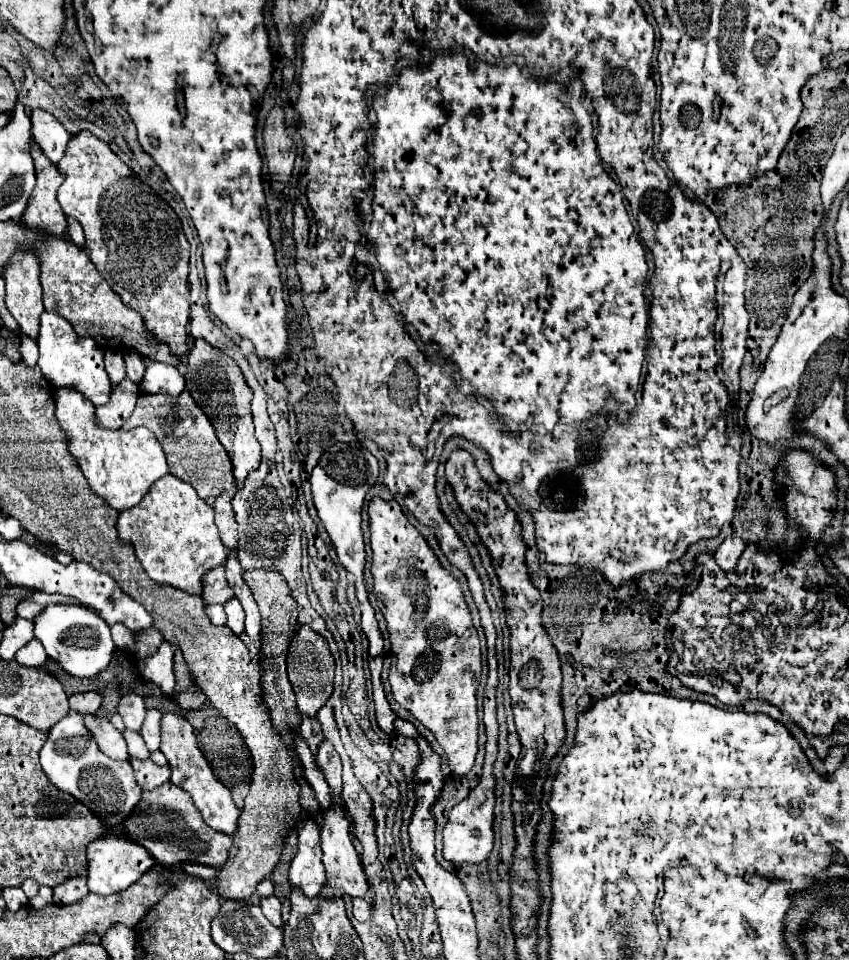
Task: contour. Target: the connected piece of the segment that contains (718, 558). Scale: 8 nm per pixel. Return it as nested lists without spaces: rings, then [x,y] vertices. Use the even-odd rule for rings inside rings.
[[[725,538],[715,552],[715,562],[726,572],[737,566],[739,556],[743,554],[746,544],[741,538]]]

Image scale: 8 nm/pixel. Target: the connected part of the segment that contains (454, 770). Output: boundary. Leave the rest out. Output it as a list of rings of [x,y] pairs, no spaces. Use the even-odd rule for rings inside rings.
[[[373,498],[369,502],[369,546],[373,550],[373,564],[371,564],[371,574],[373,574],[373,592],[375,596],[381,600],[383,604],[383,616],[385,616],[385,622],[387,622],[387,632],[389,632],[389,642],[391,642],[391,670],[389,670],[389,686],[391,686],[391,694],[393,698],[403,706],[407,708],[429,732],[435,734],[437,742],[443,746],[445,750],[445,758],[449,762],[449,768],[451,768],[451,774],[457,774],[457,776],[465,776],[471,768],[473,768],[473,762],[475,762],[475,754],[477,754],[477,698],[475,698],[475,690],[477,690],[477,684],[479,684],[479,678],[481,678],[481,650],[479,650],[479,638],[477,638],[477,630],[473,628],[473,622],[471,622],[471,614],[469,614],[469,608],[465,604],[465,598],[463,598],[463,592],[461,592],[461,586],[457,582],[457,578],[447,572],[435,558],[433,550],[429,548],[429,544],[425,542],[425,538],[407,522],[401,506],[395,502],[395,500],[381,500],[381,498]]]

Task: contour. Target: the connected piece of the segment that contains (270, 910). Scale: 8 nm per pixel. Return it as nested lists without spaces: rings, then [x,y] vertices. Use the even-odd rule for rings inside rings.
[[[269,896],[269,898],[263,898],[261,900],[261,910],[263,914],[267,916],[267,920],[273,924],[273,926],[283,926],[283,920],[281,920],[281,904],[277,900],[277,896]]]

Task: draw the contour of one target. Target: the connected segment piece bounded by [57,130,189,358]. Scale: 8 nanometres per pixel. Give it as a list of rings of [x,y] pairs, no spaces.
[[[89,130],[79,132],[69,140],[65,156],[57,166],[65,174],[65,182],[57,192],[57,200],[63,212],[83,226],[91,262],[97,266],[107,284],[121,296],[125,306],[139,312],[157,340],[167,342],[173,354],[181,358],[189,350],[189,242],[181,230],[177,214],[161,196],[147,188],[103,140],[93,136]]]

